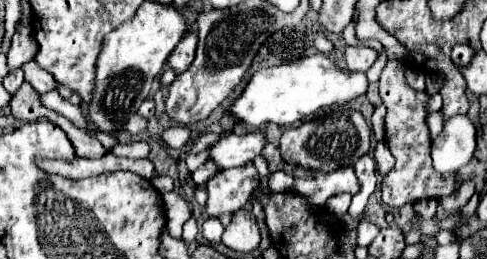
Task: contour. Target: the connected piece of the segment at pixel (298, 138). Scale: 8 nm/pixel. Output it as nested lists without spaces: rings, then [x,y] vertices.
[[[350,107],[334,109],[322,117],[314,117],[312,121],[302,123],[300,127],[286,129],[280,139],[280,153],[288,163],[322,171],[356,163],[356,159],[366,155],[368,149],[370,149],[370,127],[366,125],[362,113]]]

